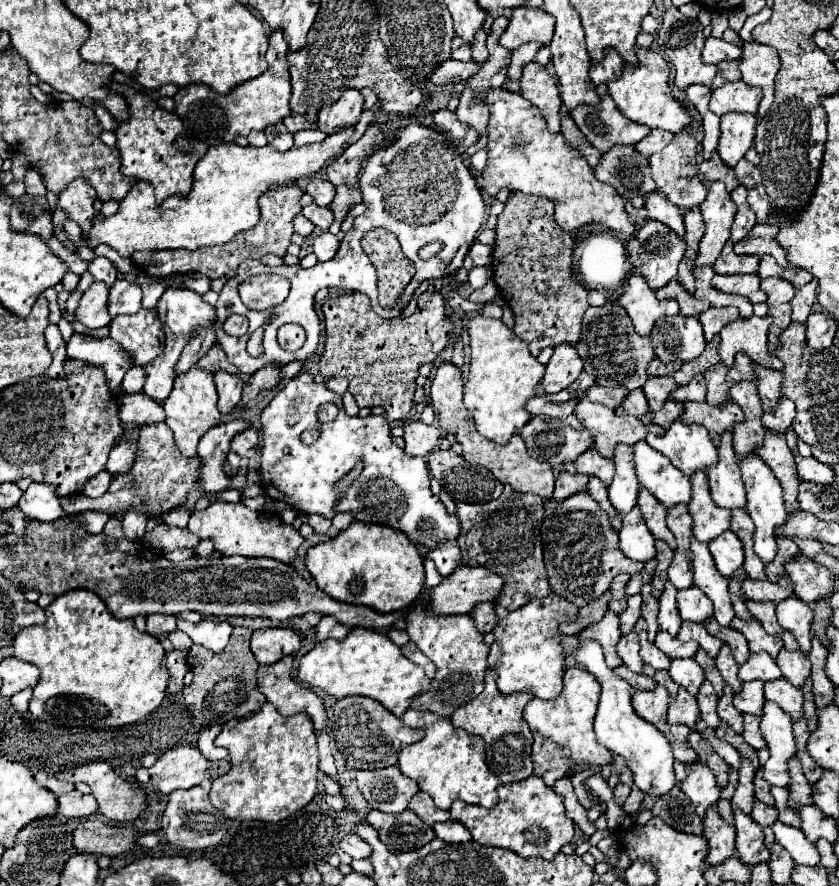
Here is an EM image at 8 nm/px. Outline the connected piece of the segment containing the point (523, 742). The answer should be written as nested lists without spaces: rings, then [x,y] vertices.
[[[488,670],[486,674],[486,686],[484,692],[474,698],[472,702],[456,708],[456,712],[450,716],[452,724],[456,728],[464,728],[470,734],[480,734],[486,740],[486,762],[488,768],[498,776],[502,784],[524,780],[532,774],[532,730],[522,718],[524,706],[534,698],[530,692],[514,692],[514,694],[500,694],[496,686],[496,670]]]

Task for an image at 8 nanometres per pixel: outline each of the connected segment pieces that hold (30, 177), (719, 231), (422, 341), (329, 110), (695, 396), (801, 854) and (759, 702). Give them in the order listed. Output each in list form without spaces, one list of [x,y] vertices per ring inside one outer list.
[[[28,170],[24,176],[24,184],[26,184],[26,194],[32,196],[46,196],[46,188],[42,184],[42,176],[36,170]]]
[[[710,184],[708,200],[700,206],[700,212],[704,216],[706,234],[700,242],[696,266],[714,266],[724,244],[730,240],[730,226],[736,216],[736,204],[732,202],[724,184]]]
[[[426,291],[421,294],[420,306],[412,316],[382,320],[372,312],[370,300],[364,294],[342,294],[328,298],[322,306],[326,320],[326,344],[320,356],[322,376],[348,378],[348,390],[360,408],[382,406],[388,420],[406,420],[414,404],[416,378],[420,364],[434,362],[436,356],[452,344],[454,322],[448,314],[444,294]]]
[[[350,88],[336,104],[324,106],[318,112],[318,128],[326,134],[332,134],[354,126],[360,118],[362,106],[364,106],[364,96],[360,94],[360,90]]]
[[[696,376],[690,384],[680,386],[676,392],[672,392],[670,398],[678,400],[678,402],[704,402],[706,400],[704,376]]]
[[[776,822],[772,828],[776,834],[776,842],[782,844],[790,852],[790,856],[794,858],[796,864],[804,864],[804,866],[820,864],[820,854],[816,850],[816,844],[808,842],[804,832],[800,832],[798,828],[786,826],[782,822]]]
[[[754,680],[754,682],[744,682],[742,692],[734,694],[734,708],[742,714],[756,714],[762,716],[764,710],[764,682]]]

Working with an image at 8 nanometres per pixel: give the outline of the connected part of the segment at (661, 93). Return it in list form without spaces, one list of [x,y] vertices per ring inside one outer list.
[[[636,46],[636,54],[638,54],[640,64],[624,66],[620,80],[608,84],[610,96],[614,98],[620,112],[624,112],[624,116],[628,116],[632,122],[644,124],[648,128],[662,128],[674,134],[682,132],[690,124],[692,118],[688,116],[686,108],[672,96],[672,88],[668,86],[668,74],[670,74],[668,62],[662,58],[662,54],[652,52],[648,48]]]

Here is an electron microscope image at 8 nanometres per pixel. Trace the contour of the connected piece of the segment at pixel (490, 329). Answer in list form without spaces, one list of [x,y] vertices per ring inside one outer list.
[[[476,314],[468,318],[470,332],[470,374],[464,384],[464,406],[472,412],[476,430],[496,442],[508,444],[512,434],[520,432],[532,420],[526,402],[538,394],[538,384],[544,378],[544,366],[530,354],[528,344],[520,340],[502,320]]]

